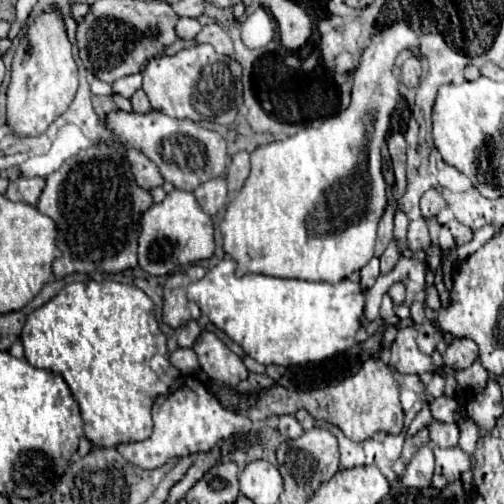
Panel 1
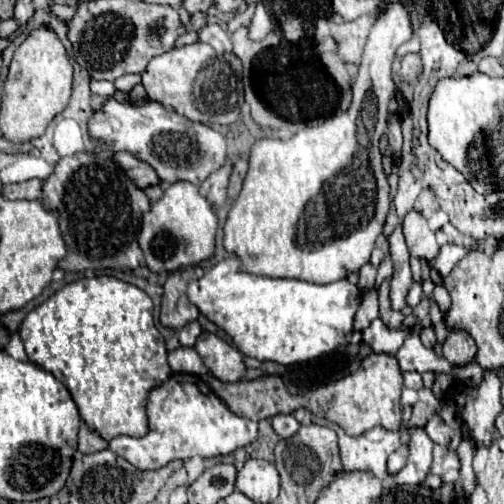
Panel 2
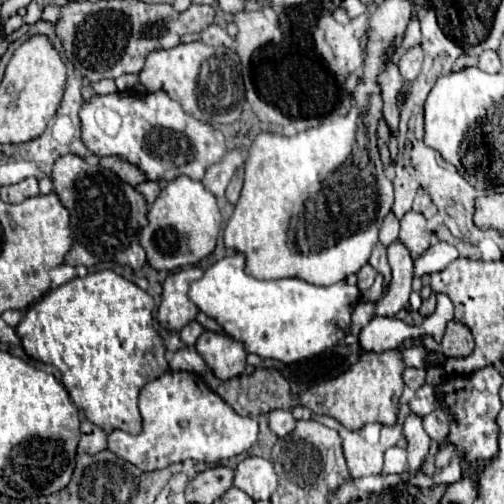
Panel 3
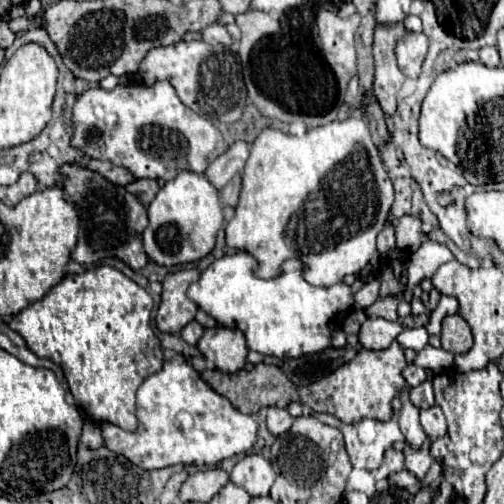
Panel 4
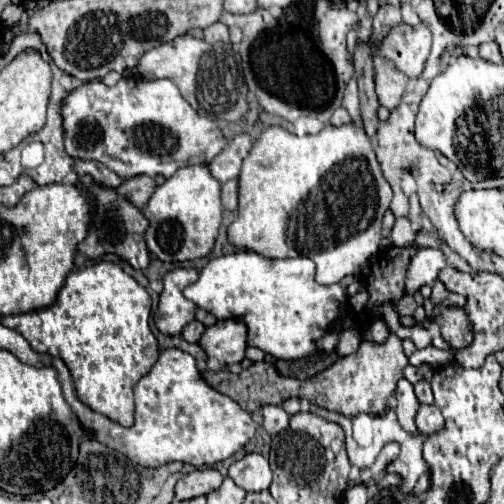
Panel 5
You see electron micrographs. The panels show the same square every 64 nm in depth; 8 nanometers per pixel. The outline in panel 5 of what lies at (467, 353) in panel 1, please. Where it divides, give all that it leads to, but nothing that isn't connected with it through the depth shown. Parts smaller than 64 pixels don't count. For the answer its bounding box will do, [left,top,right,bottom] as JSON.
[436,306,472,348]

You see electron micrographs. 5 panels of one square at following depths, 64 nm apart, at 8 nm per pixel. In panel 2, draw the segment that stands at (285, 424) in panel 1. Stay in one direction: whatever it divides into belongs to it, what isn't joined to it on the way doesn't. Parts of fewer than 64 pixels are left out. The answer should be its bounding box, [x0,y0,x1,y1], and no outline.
[272,414,300,438]

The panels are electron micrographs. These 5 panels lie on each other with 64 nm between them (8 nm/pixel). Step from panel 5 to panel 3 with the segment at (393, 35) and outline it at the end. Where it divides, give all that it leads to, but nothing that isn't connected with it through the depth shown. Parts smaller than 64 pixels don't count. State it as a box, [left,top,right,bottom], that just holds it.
[398,44,424,82]

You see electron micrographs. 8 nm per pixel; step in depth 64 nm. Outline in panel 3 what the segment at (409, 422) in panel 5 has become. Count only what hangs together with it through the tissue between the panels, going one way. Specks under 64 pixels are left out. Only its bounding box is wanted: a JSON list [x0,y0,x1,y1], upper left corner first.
[390,414,430,482]

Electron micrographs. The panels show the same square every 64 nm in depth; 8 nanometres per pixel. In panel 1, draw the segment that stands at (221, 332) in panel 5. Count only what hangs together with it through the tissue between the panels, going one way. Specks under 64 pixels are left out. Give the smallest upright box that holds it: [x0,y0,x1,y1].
[194,330,248,388]

